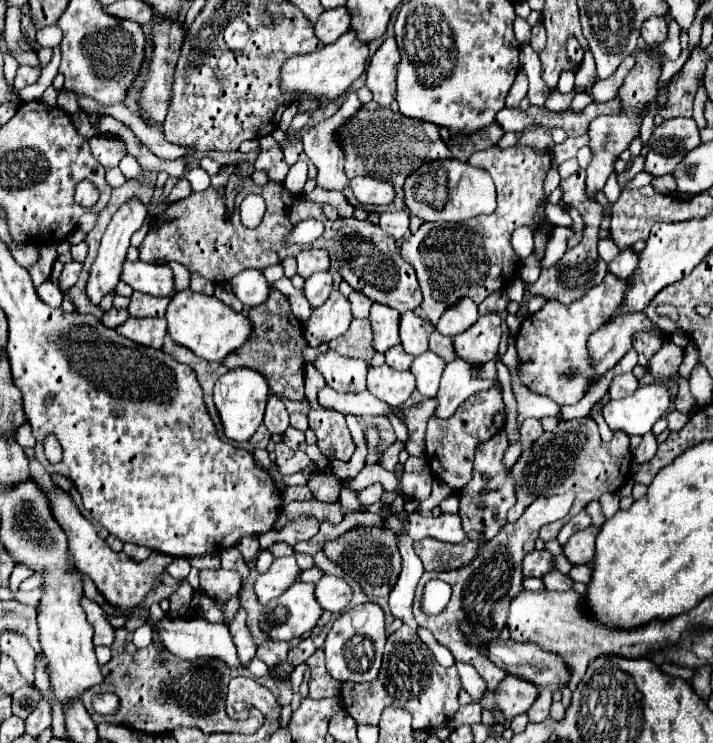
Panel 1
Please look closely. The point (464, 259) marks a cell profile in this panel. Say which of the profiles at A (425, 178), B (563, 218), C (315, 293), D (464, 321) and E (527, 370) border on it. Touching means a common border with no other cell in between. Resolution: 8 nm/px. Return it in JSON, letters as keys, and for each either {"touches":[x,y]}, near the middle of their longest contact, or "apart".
{"A":{"touches":[472,217]},"B":{"touches":[546,214]},"C":"apart","D":{"touches":[455,302]},"E":"apart"}

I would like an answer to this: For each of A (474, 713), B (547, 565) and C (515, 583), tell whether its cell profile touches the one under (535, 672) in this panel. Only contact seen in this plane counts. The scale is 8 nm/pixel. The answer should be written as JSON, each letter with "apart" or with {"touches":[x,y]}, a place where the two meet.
{"A":"apart","B":"apart","C":{"touches":[491,658]}}

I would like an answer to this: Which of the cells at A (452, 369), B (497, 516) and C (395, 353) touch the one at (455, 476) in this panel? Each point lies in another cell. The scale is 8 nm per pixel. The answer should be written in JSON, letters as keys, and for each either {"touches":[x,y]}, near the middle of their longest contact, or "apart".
{"A":{"touches":[465,399]},"B":{"touches":[474,459]},"C":"apart"}

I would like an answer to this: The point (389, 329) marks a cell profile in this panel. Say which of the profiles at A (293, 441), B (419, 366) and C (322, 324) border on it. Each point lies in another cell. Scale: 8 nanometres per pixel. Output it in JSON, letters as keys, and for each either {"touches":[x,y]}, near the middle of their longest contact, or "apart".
{"A":"apart","B":"apart","C":"apart"}

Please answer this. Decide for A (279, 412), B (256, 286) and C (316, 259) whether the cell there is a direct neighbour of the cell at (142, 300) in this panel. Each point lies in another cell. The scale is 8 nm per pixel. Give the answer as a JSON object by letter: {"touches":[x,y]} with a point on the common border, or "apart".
{"A":"apart","B":"apart","C":"apart"}

